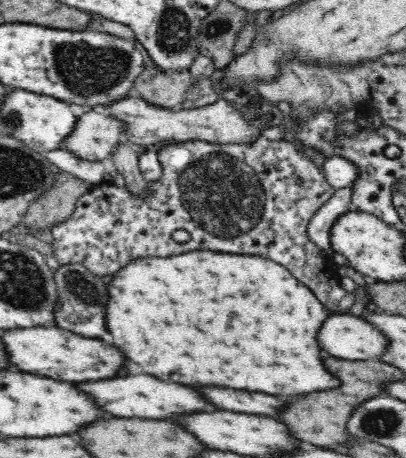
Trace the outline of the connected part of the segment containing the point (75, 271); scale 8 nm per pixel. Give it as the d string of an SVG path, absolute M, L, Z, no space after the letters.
M68 263L59 266L54 274L58 283L58 308L56 308L56 324L80 336L100 338L108 332L106 310L110 304L110 284L102 275L94 273L82 263Z

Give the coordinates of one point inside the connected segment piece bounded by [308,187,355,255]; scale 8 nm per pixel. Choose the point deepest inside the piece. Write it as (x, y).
(320, 227)

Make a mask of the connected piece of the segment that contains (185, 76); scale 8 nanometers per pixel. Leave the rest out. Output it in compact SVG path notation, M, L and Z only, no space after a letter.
M155 66L146 68L136 80L134 92L148 104L177 109L185 100L192 77L189 70L168 74L162 73L162 70Z

